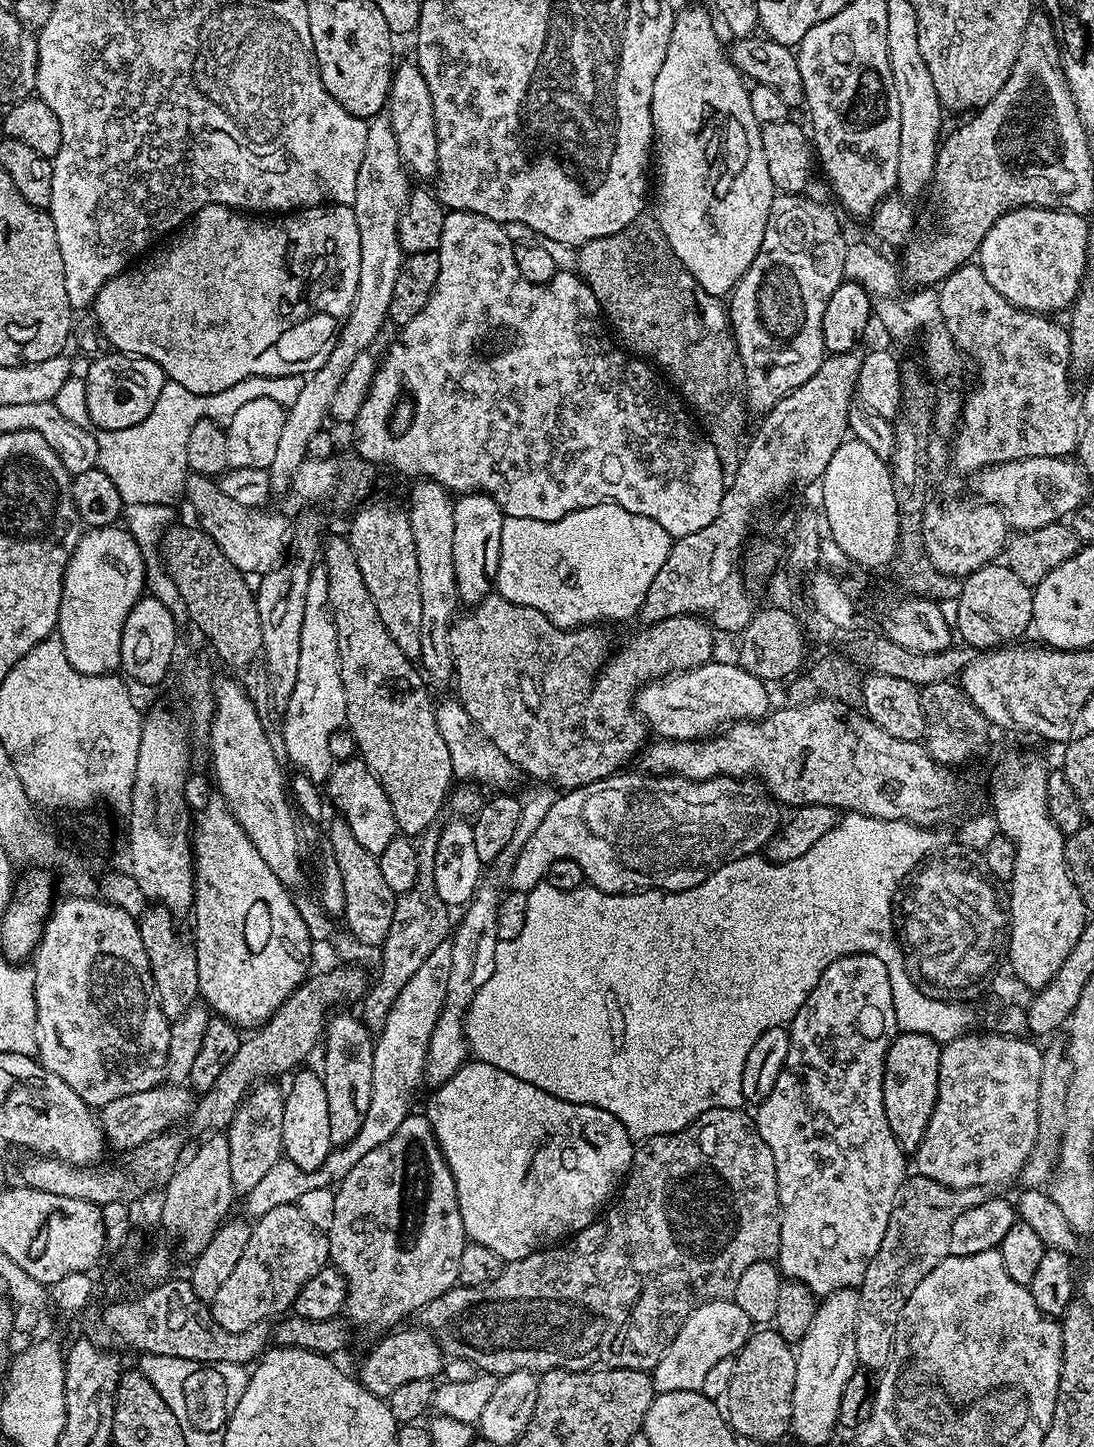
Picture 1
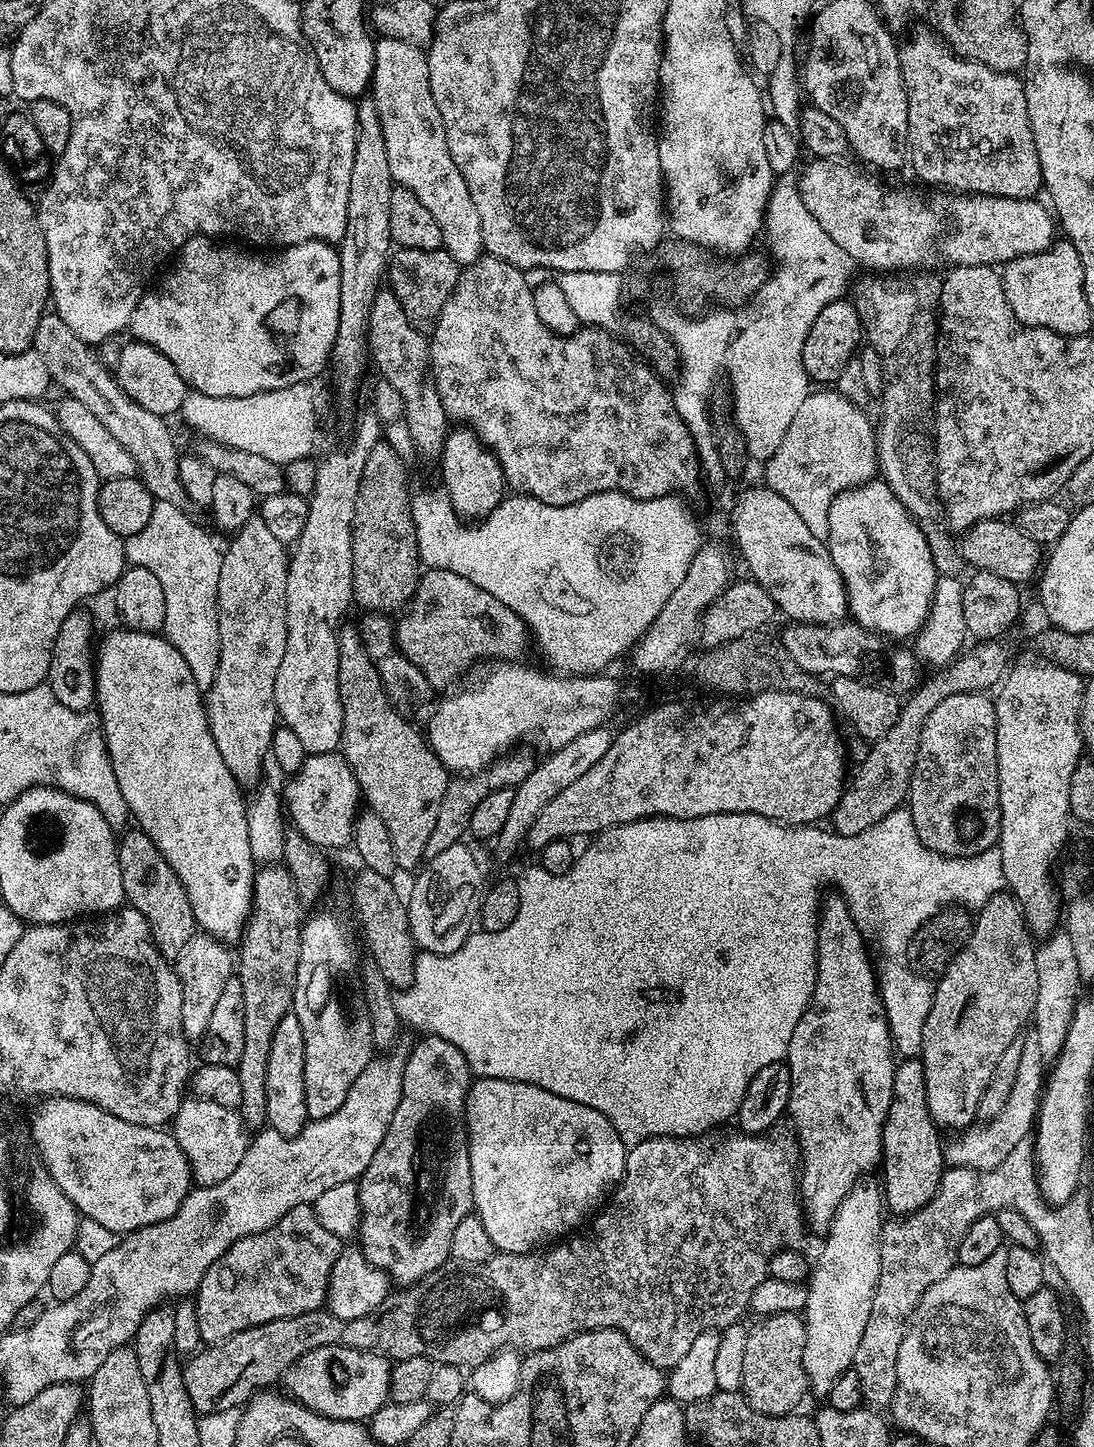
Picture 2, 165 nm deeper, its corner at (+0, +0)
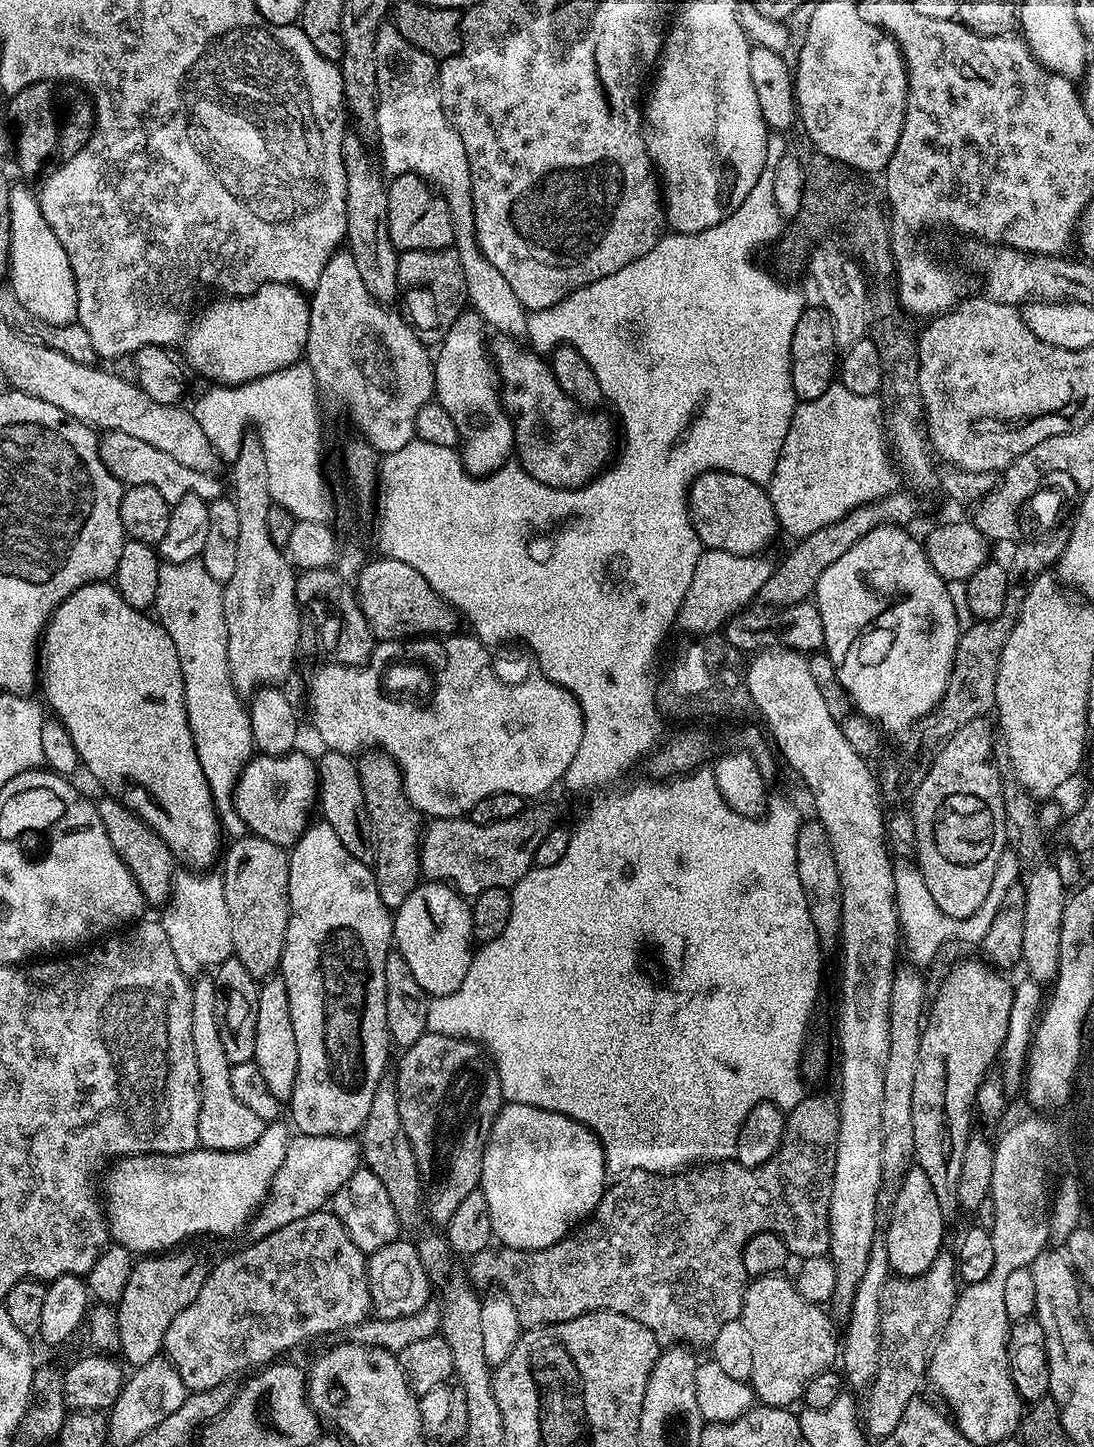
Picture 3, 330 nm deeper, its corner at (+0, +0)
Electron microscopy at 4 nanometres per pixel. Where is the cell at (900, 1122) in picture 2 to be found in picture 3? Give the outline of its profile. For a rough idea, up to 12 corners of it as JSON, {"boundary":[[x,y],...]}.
{"boundary":[[919,1166],[902,1178],[883,1231],[896,1276],[930,1270],[946,1217]]}

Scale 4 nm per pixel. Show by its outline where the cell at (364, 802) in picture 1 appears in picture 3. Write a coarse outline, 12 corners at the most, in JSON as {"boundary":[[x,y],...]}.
{"boundary":[[300,750],[253,755],[230,803],[245,829],[291,849],[318,804]]}

